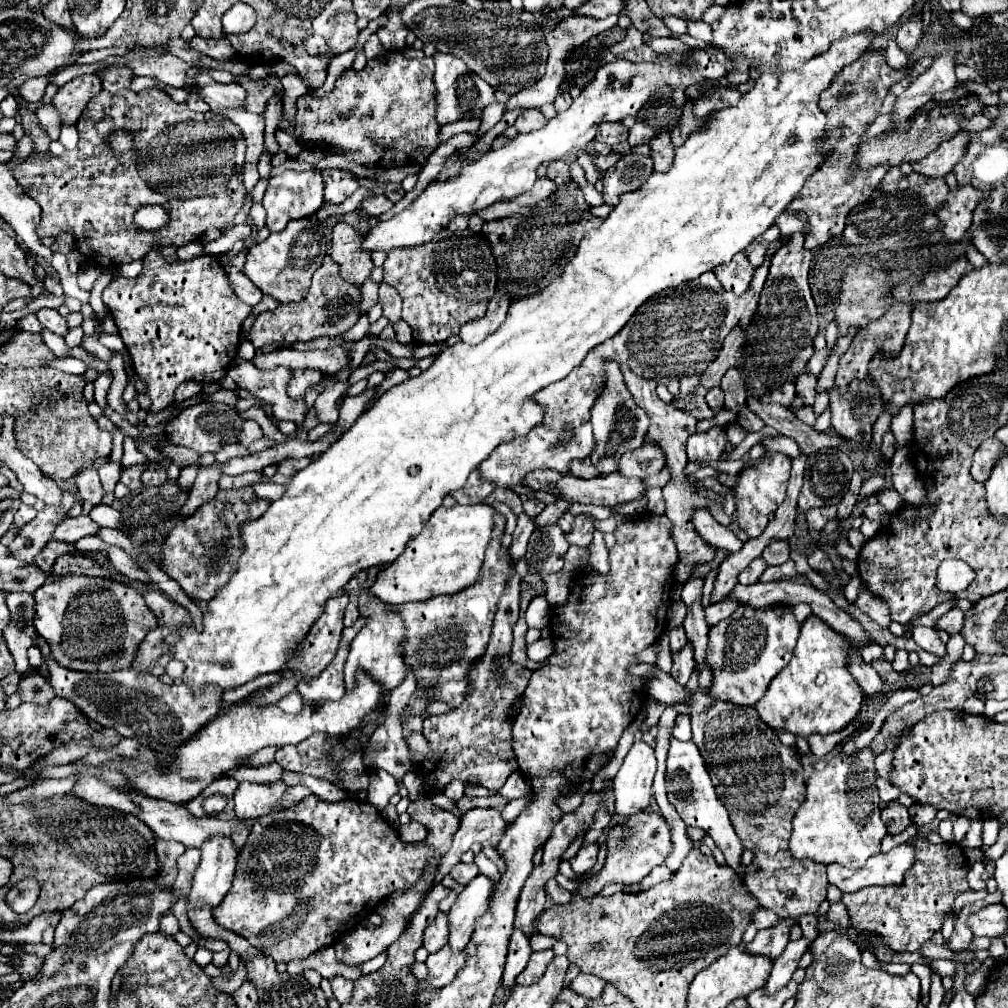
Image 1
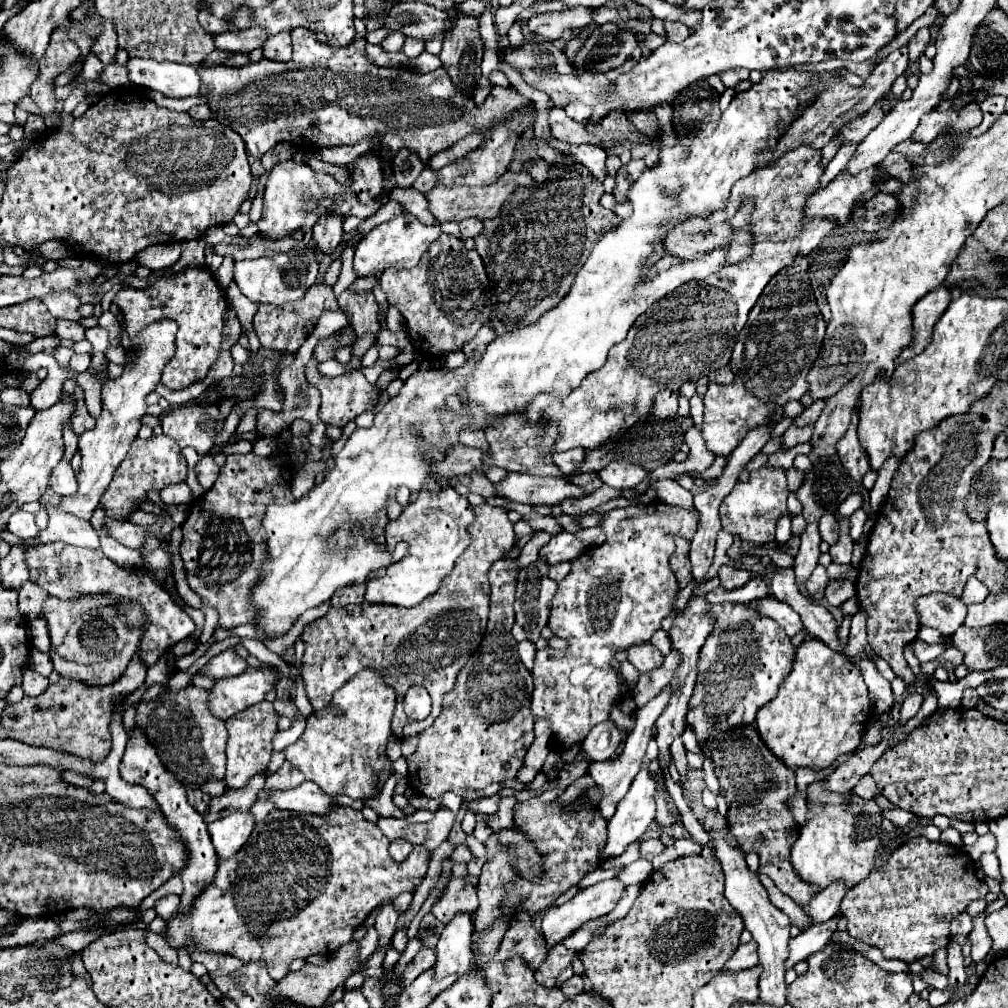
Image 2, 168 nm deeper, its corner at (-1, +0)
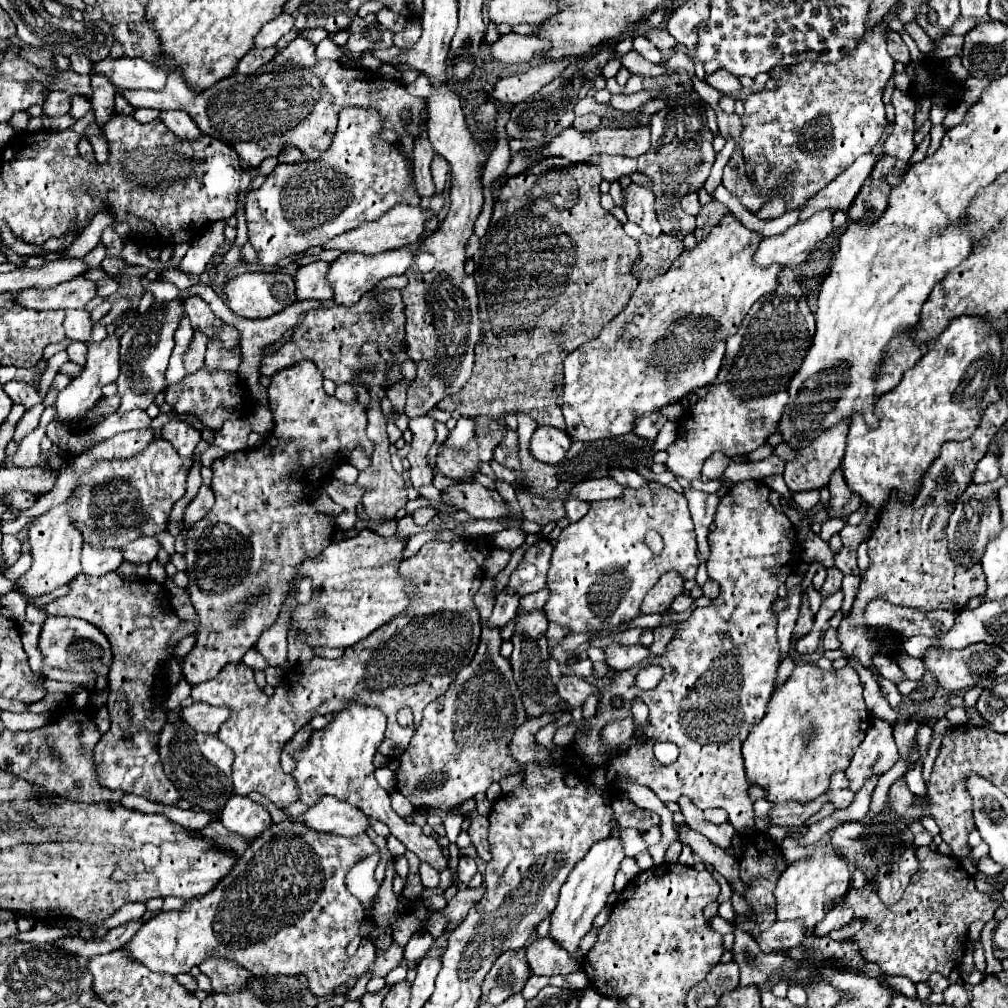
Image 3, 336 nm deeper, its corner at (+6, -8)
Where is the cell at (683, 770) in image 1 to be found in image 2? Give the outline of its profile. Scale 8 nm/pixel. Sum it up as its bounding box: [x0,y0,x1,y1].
[684,769,790,1007]

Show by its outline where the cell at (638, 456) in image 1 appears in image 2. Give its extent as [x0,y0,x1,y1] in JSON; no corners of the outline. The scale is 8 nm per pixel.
[598,461,648,489]

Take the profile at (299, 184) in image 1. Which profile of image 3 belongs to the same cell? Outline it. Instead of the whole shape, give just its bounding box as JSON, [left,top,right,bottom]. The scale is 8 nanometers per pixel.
[245,107,419,265]

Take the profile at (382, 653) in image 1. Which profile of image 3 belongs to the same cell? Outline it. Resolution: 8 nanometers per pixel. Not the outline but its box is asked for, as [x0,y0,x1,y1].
[291,701,447,873]

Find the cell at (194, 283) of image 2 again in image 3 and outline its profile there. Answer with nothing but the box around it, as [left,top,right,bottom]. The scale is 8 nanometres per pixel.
[183,329,207,373]

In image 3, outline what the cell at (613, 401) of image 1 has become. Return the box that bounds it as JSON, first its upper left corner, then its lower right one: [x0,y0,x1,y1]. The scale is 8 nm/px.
[565,499,589,521]

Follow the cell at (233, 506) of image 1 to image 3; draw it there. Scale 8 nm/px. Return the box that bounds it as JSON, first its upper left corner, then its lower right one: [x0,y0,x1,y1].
[183,361,373,685]

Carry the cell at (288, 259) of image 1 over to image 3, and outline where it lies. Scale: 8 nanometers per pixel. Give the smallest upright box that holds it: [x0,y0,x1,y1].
[225,271,297,319]

